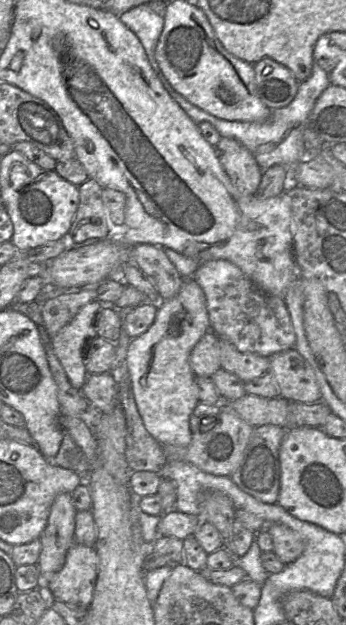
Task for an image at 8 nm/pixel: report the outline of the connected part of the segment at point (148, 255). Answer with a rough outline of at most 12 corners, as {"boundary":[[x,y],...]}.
{"boundary":[[139,244],[130,258],[155,280],[163,301],[185,278],[164,248]]}

